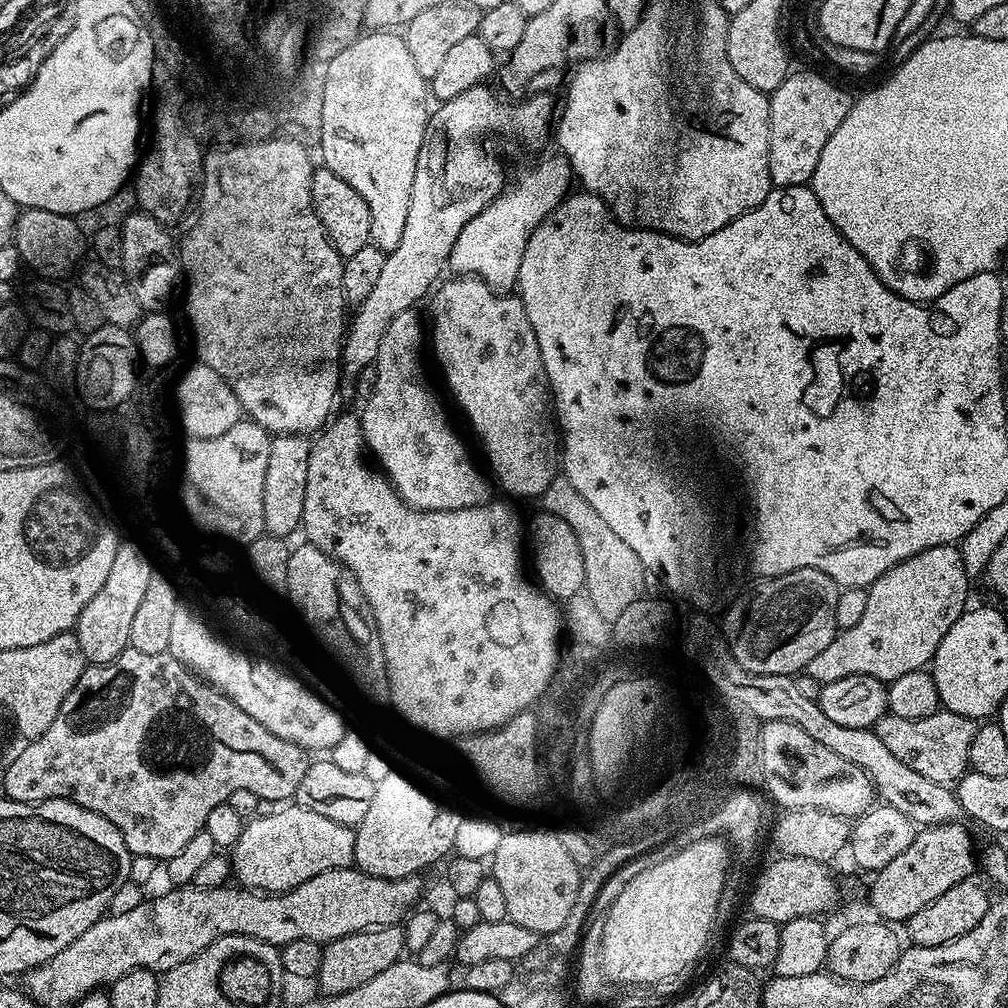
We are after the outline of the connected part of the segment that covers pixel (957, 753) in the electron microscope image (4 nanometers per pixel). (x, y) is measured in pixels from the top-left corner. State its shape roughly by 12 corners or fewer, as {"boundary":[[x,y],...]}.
{"boundary":[[943,710],[881,717],[874,730],[910,770],[955,785],[977,721]]}

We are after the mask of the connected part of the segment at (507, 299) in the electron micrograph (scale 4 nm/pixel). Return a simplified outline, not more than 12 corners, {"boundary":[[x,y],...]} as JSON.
{"boundary":[[477,276],[431,297],[457,406],[509,497],[562,448],[519,295]]}

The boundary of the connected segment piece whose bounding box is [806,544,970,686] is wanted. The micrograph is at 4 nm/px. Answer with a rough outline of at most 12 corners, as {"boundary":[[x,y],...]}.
{"boundary":[[956,544],[868,585],[808,664],[823,686],[927,669],[969,607]]}

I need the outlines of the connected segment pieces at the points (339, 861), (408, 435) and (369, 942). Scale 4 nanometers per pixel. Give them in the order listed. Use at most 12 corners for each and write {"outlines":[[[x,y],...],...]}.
{"outlines":[[[284,806],[230,850],[241,889],[279,894],[353,867],[356,833]],[[398,314],[359,413],[396,493],[423,512],[489,503],[424,369],[426,324]],[[404,930],[327,941],[324,996],[346,994],[405,955]]]}

